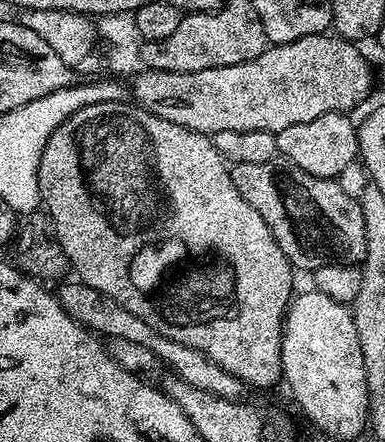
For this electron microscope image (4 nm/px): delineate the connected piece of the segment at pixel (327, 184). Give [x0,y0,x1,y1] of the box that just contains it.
[230,160,366,272]

